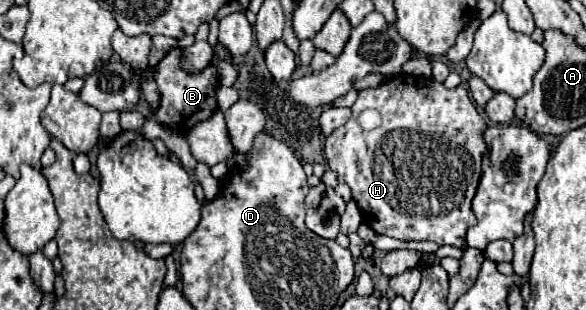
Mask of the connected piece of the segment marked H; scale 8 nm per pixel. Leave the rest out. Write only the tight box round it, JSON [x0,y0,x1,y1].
[324,73,486,249]

